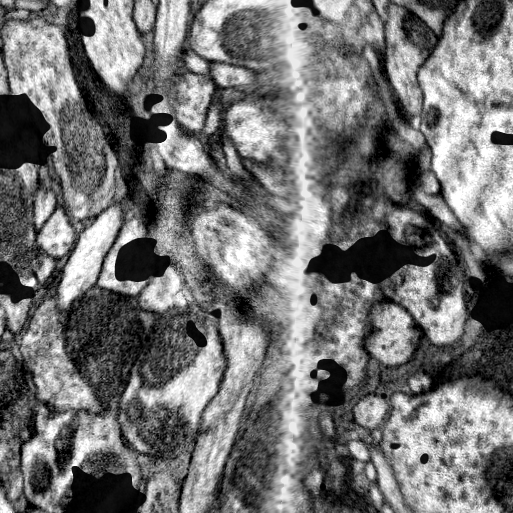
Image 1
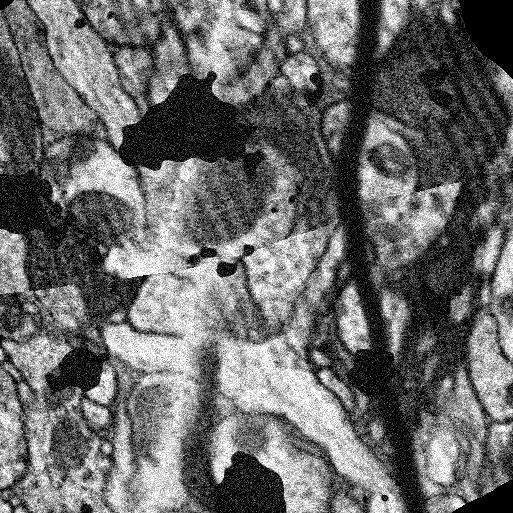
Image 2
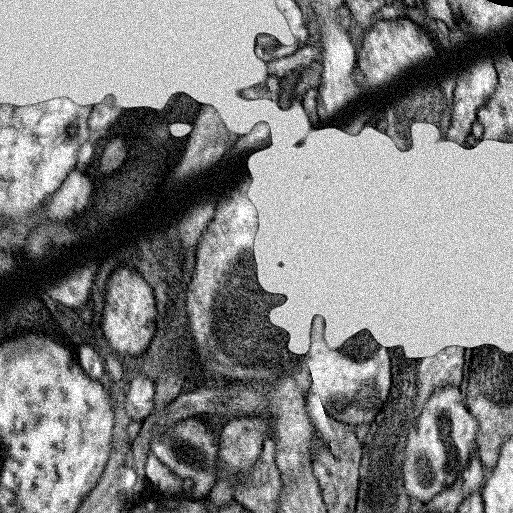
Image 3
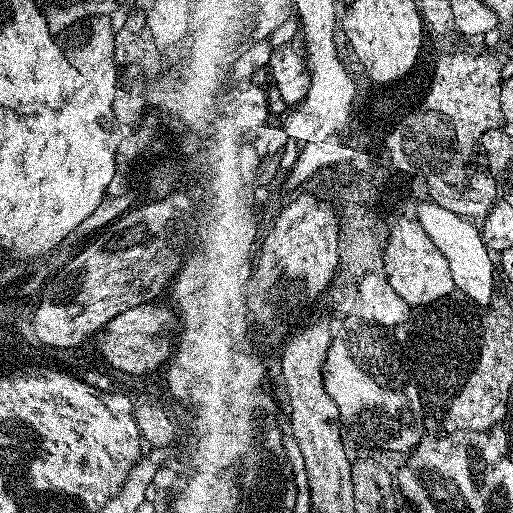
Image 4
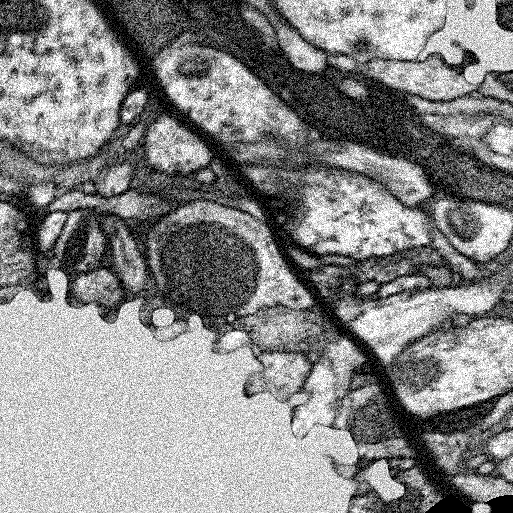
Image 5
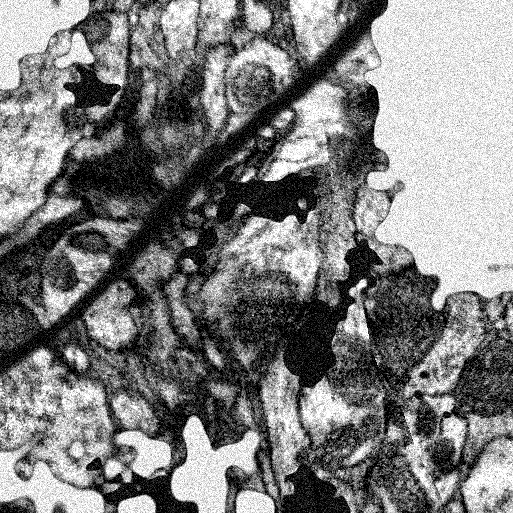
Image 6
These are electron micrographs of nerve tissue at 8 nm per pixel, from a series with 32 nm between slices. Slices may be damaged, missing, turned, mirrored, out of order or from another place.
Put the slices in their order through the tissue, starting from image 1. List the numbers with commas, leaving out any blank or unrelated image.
1, 4, 6, 2, 3, 5

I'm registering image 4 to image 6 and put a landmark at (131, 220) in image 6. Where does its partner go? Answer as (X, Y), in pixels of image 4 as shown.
(171, 196)

